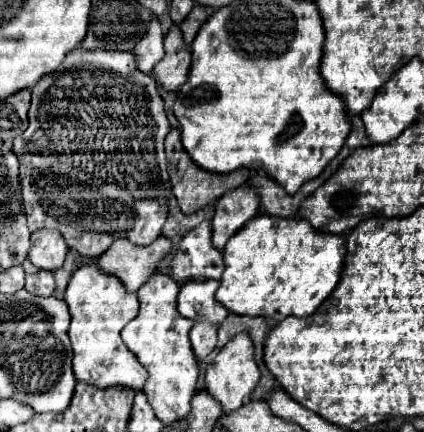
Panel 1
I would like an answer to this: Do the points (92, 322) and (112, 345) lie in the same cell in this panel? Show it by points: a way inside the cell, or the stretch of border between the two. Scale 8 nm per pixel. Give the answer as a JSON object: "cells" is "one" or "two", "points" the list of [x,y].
{"cells":"one","points":[[91,338],[109,345]]}

